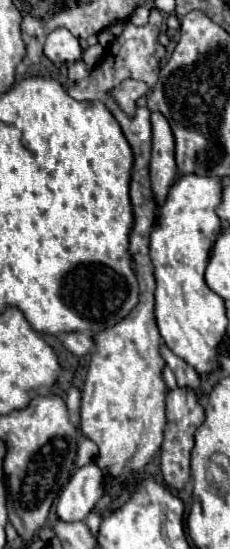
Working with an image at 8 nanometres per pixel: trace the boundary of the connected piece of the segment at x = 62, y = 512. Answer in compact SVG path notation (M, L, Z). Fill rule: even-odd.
M96 464L78 468L58 498L56 516L62 522L84 520L100 500L102 492L104 492L102 470Z

